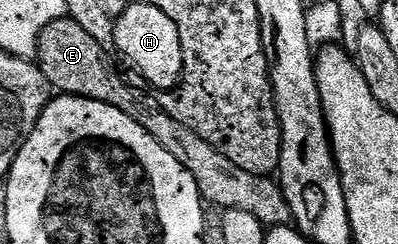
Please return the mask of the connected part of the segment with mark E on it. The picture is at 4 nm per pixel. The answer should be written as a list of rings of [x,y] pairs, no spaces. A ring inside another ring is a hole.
[[[66,16],[51,21],[41,31],[37,64],[52,90],[68,97],[84,97],[97,103],[109,103],[109,107],[125,111],[125,115],[145,127],[145,131],[149,131],[149,135],[153,135],[153,139],[157,139],[157,143],[161,143],[161,147],[165,147],[165,151],[169,151],[169,155],[173,155],[177,163],[181,163],[181,167],[193,175],[199,193],[208,206],[216,205],[219,211],[249,211],[249,215],[256,217],[264,227],[292,224],[289,205],[274,176],[258,177],[249,171],[241,171],[237,163],[229,163],[229,159],[205,143],[201,135],[177,123],[177,119],[173,119],[160,107],[158,100],[146,101],[141,94],[134,93],[115,70],[107,52],[104,45],[97,43],[97,39],[93,39],[93,35],[81,27],[81,23]]]

